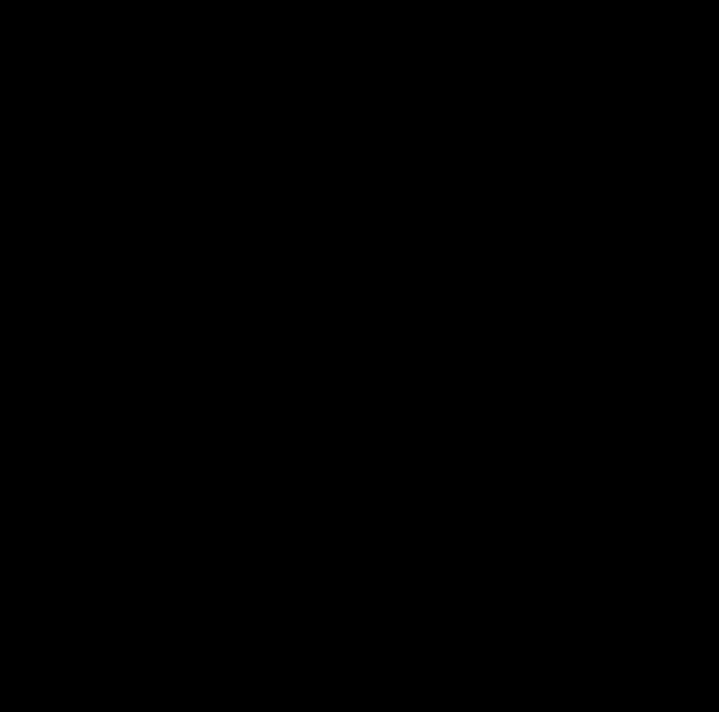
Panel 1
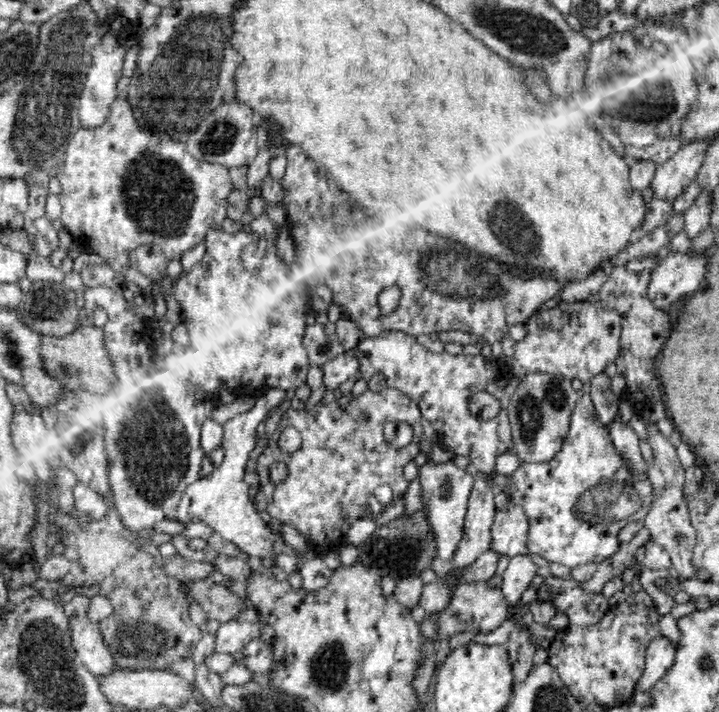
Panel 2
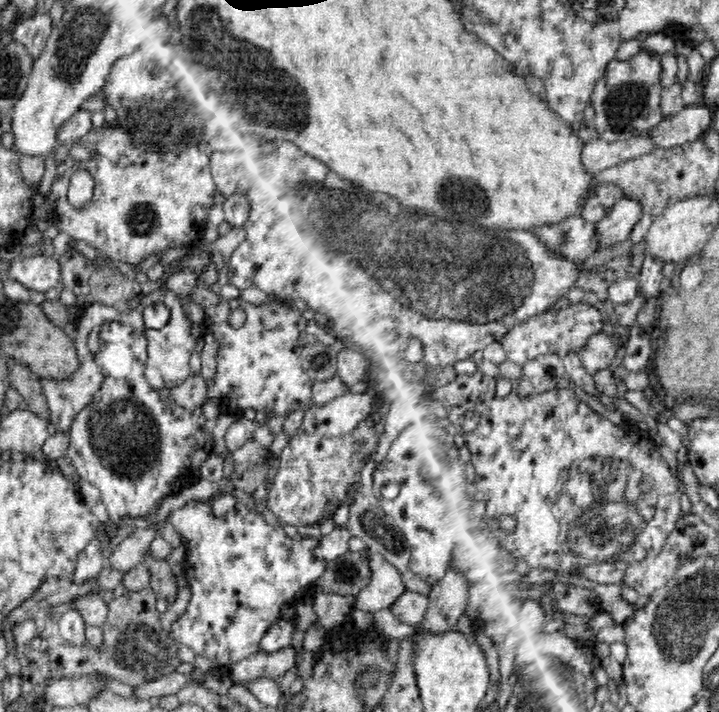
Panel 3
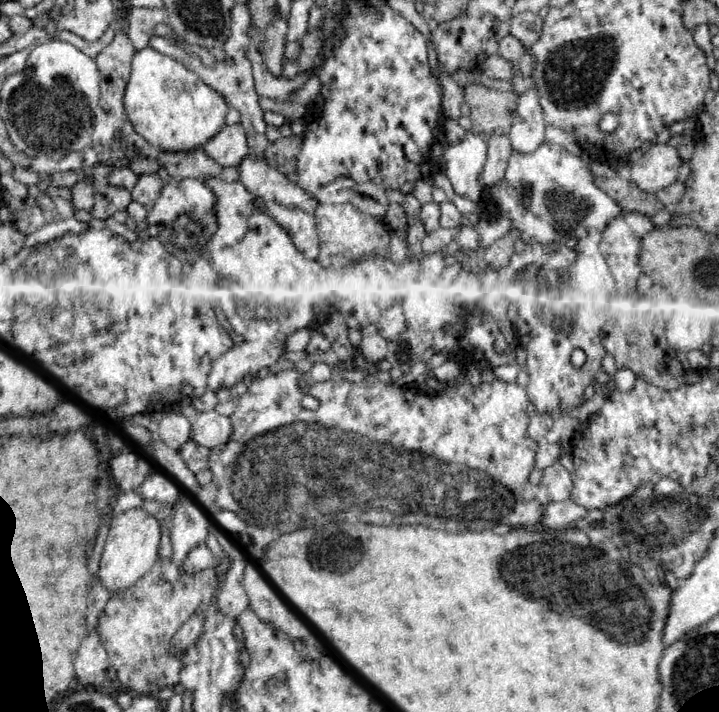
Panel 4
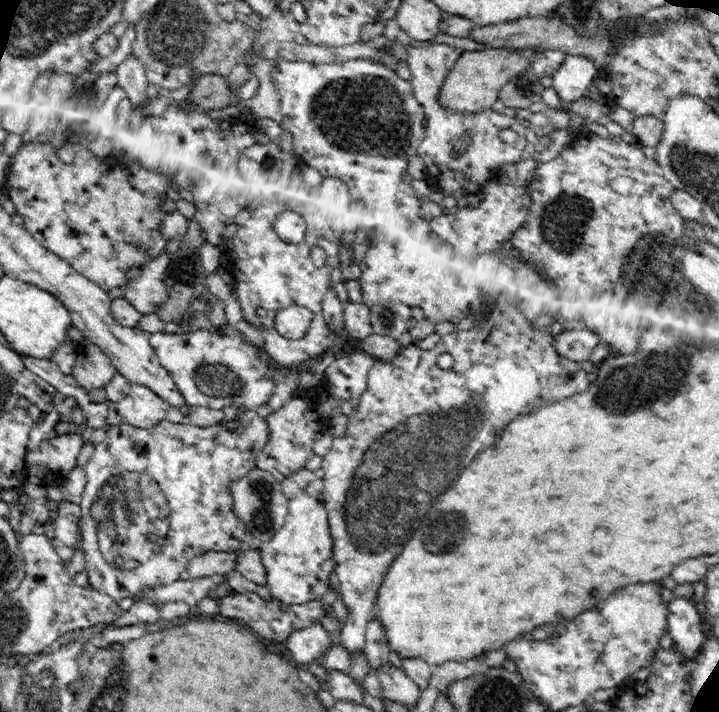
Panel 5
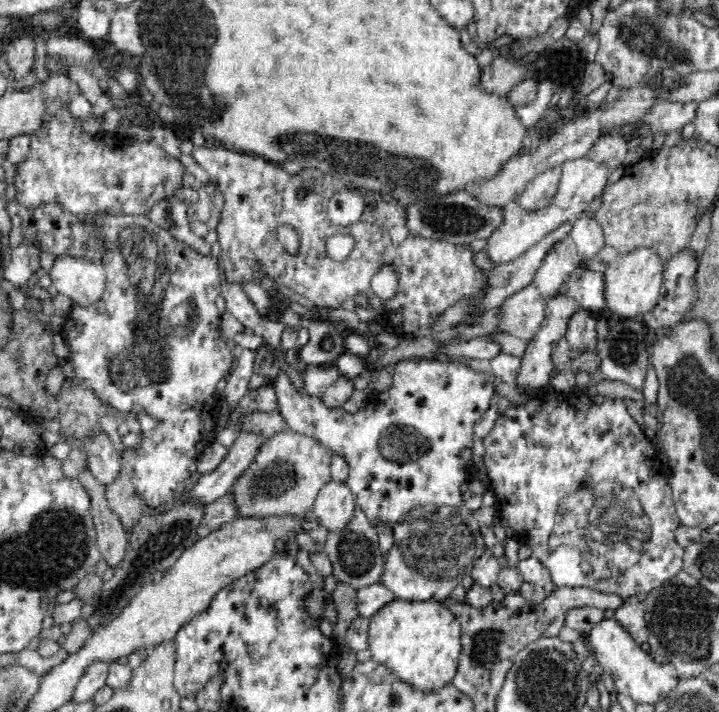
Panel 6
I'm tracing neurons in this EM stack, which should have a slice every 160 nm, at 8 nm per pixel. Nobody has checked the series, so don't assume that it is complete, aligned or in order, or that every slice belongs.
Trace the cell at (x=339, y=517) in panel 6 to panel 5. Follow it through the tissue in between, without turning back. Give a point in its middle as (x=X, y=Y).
(x=147, y=294)

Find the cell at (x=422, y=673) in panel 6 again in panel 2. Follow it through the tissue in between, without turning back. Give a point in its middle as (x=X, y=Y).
(x=477, y=681)

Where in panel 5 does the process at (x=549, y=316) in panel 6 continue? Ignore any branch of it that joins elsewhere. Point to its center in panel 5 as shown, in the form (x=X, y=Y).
(x=397, y=688)

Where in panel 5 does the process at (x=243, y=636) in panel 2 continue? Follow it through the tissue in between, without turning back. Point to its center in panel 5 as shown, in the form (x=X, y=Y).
(x=129, y=75)

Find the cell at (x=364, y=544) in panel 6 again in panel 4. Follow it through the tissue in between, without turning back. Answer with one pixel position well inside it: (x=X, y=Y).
(x=231, y=76)

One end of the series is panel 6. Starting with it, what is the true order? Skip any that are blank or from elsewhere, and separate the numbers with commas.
6, 4, 3, 5, 2

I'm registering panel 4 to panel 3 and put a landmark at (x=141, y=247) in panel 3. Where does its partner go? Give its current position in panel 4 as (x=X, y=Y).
(x=611, y=393)

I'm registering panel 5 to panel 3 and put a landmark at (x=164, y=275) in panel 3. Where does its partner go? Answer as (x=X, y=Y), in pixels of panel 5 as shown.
(x=512, y=205)

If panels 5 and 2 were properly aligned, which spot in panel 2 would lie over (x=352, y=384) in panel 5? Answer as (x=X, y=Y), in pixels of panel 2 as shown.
(x=395, y=356)

